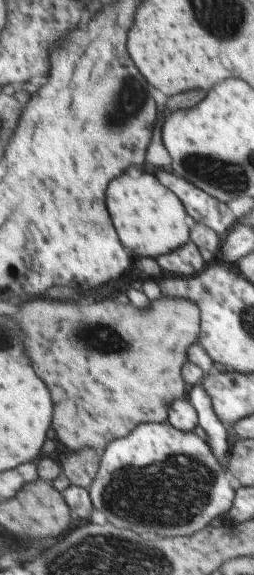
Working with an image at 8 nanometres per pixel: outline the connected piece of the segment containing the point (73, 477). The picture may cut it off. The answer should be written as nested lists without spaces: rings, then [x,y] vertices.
[[[85,447],[65,456],[60,462],[60,468],[71,485],[87,489],[96,475],[98,460],[97,450]]]

